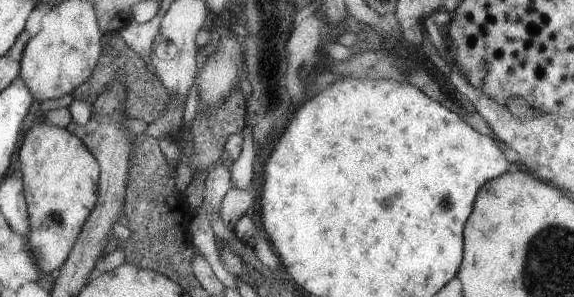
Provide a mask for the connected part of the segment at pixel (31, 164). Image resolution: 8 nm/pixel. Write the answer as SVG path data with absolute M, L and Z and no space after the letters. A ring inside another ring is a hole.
M48 121L28 131L19 159L33 229L28 248L48 276L68 261L84 226L99 205L101 163L79 135Z

